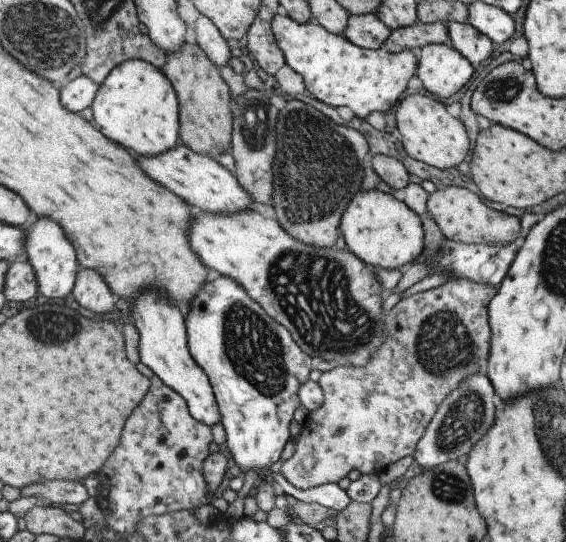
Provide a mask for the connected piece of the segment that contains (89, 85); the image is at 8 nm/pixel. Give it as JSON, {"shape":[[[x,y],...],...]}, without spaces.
{"shape":[[[79,75],[72,81],[61,84],[61,102],[71,112],[81,112],[91,106],[95,100],[99,85],[85,75]]]}

